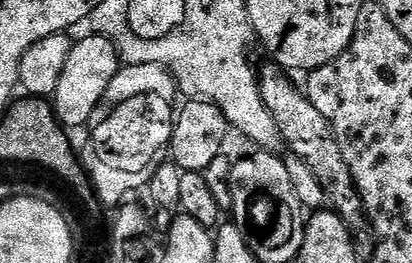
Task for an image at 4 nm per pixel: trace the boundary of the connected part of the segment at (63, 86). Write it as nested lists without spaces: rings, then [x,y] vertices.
[[[94,33],[89,37],[74,42],[71,53],[67,53],[67,65],[63,65],[63,73],[59,77],[59,85],[55,85],[55,93],[51,96],[53,112],[66,129],[81,127],[90,122],[97,106],[103,101],[103,93],[107,93],[107,85],[116,77],[123,66],[123,60],[117,46],[107,37]]]

